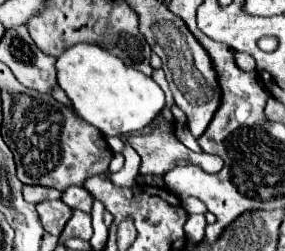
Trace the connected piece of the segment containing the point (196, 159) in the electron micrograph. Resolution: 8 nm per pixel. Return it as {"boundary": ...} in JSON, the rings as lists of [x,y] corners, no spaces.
{"boundary":[[[164,121],[152,135],[128,137],[128,143],[142,157],[142,165],[140,165],[142,177],[146,177],[146,175],[164,177],[170,169],[178,167],[180,161],[188,161],[192,165],[198,165],[208,173],[218,173],[222,169],[220,157],[190,151],[174,137],[174,133],[170,129],[172,129],[172,123]]]}

